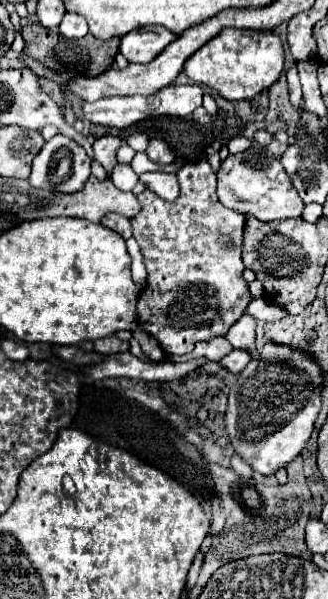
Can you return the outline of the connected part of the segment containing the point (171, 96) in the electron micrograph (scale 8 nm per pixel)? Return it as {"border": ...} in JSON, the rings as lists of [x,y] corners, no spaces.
{"border":[[[169,85],[153,95],[131,95],[131,97],[105,97],[99,101],[83,101],[83,117],[95,125],[127,129],[139,121],[153,117],[187,117],[201,105],[203,89],[199,85]]]}

